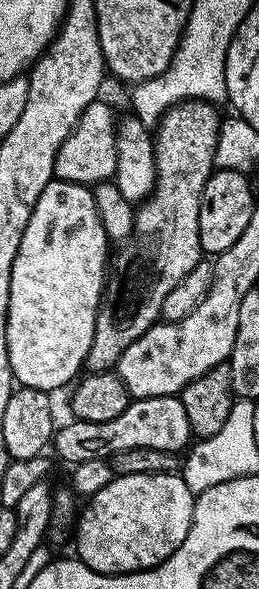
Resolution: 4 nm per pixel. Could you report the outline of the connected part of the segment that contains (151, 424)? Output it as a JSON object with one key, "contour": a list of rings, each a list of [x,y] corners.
{"contour":[[[178,396],[132,399],[127,409],[117,414],[117,418],[109,418],[109,422],[72,419],[70,423],[64,428],[62,425],[53,436],[53,449],[68,466],[89,462],[89,458],[110,458],[121,450],[134,448],[152,448],[179,454],[192,439],[189,418],[185,418],[185,406],[181,406]]]}

